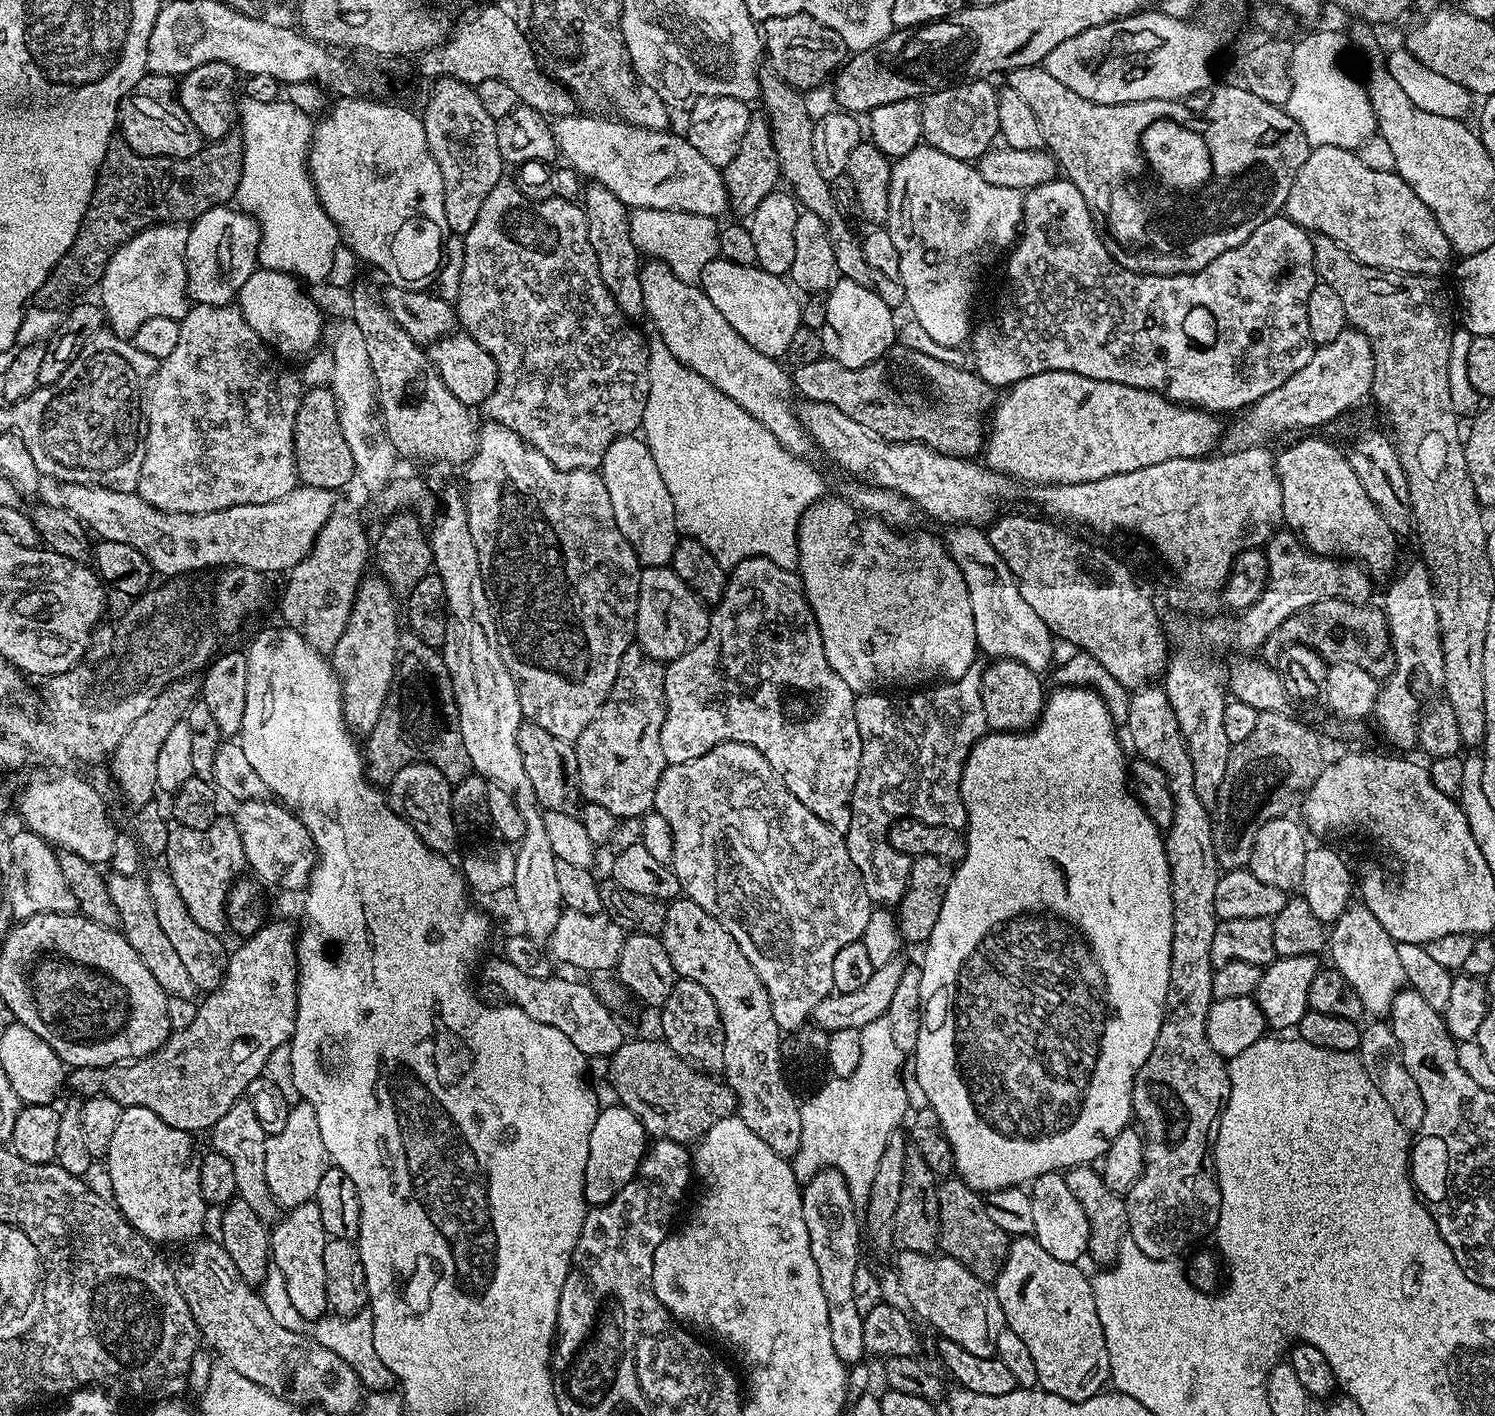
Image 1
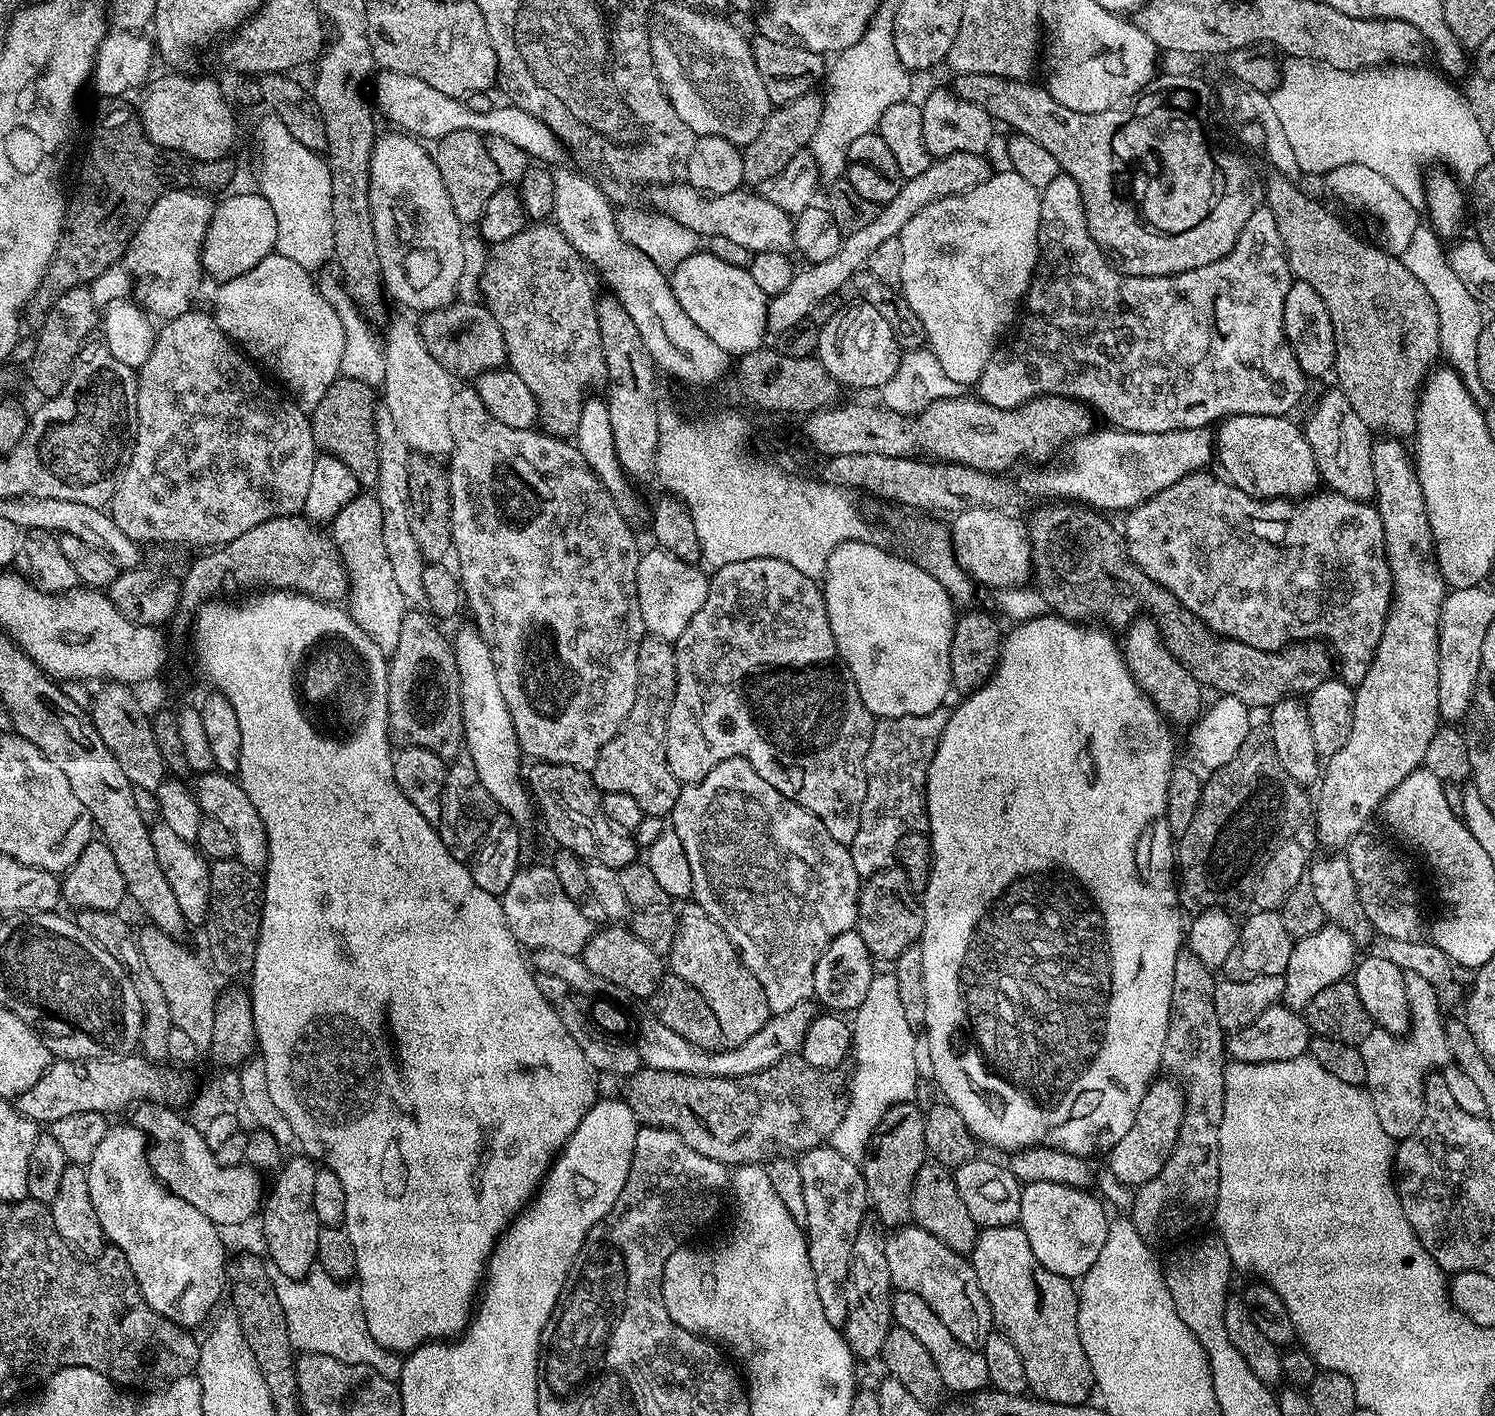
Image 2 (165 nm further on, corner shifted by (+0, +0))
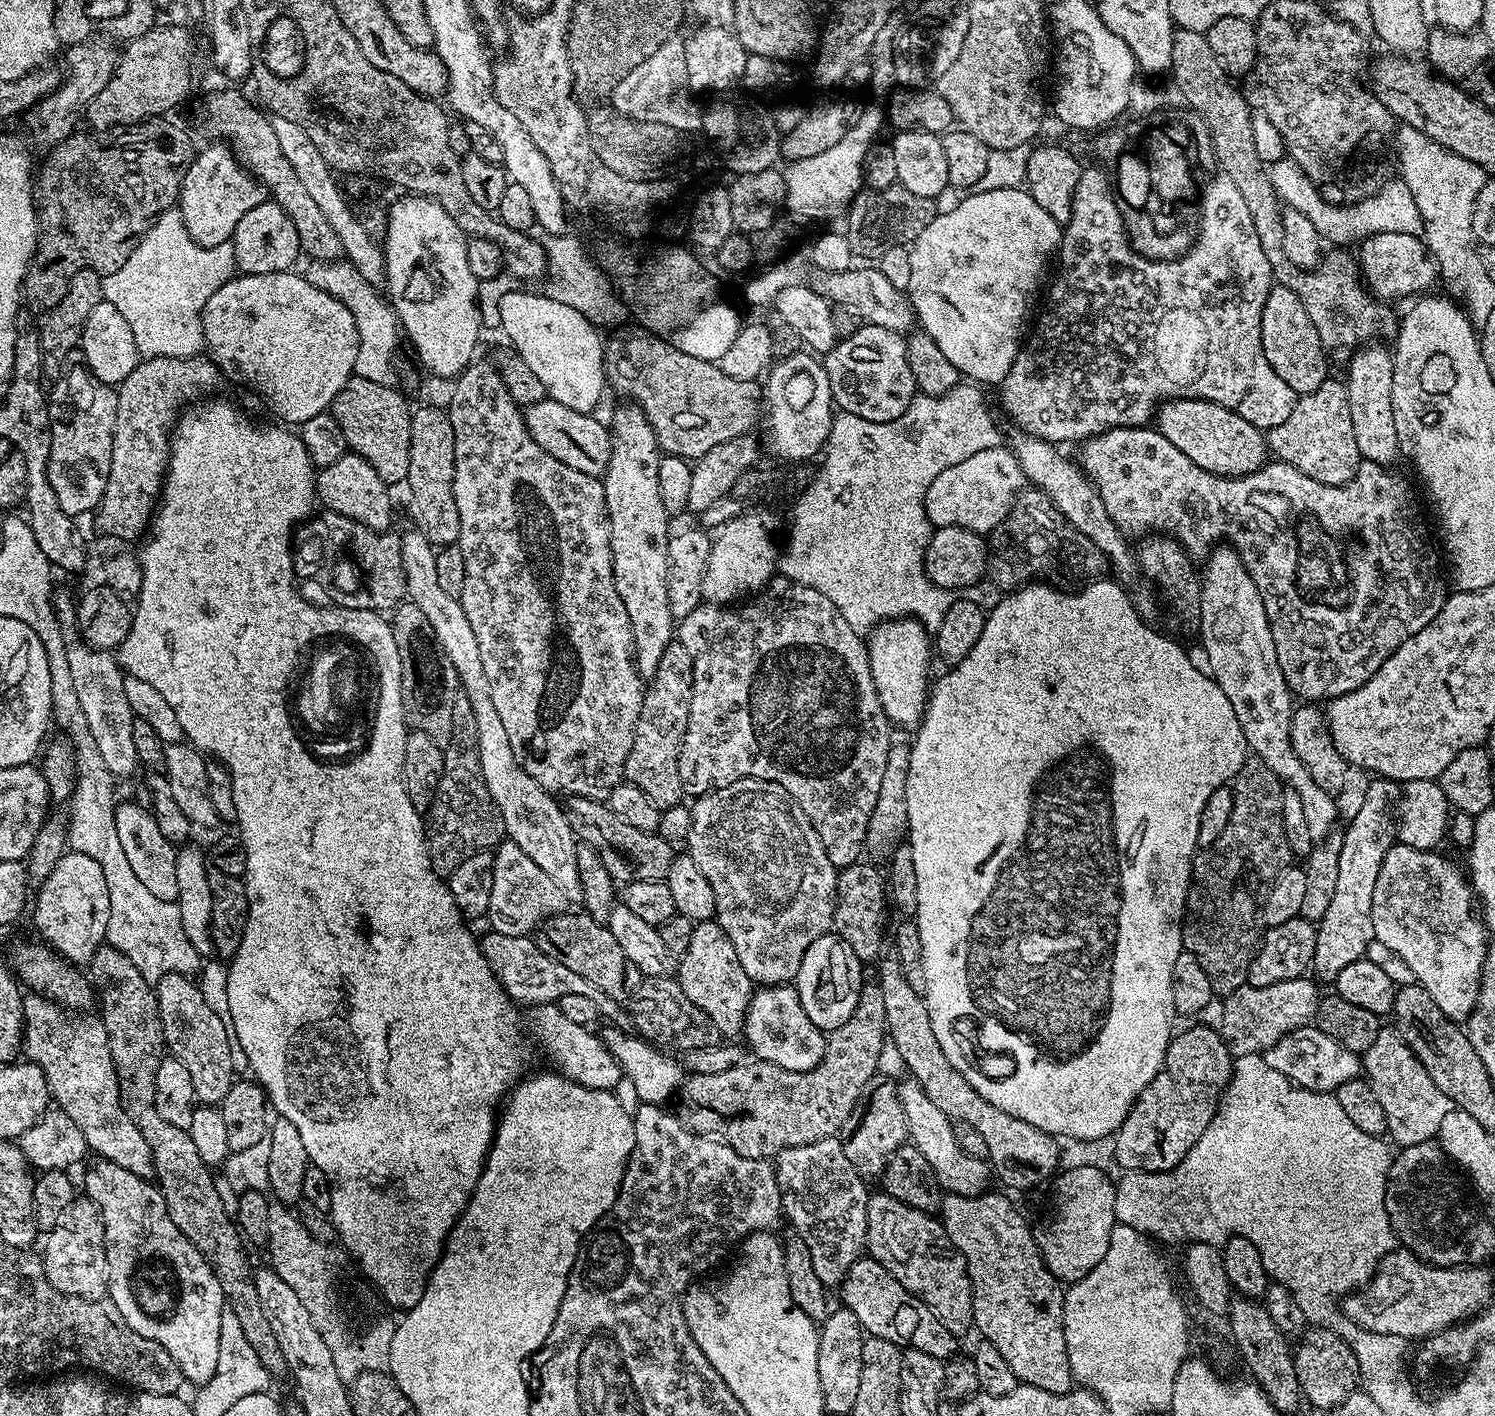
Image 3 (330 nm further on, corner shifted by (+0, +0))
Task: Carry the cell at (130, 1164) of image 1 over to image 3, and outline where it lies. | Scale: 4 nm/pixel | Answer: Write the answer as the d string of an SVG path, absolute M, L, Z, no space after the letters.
M97 1159L95 1163L96 1165L89 1170L84 1184L88 1187L87 1199L93 1200L98 1205L100 1217L104 1223L104 1245L106 1246L106 1262L108 1263L106 1269L107 1299L112 1300L114 1306L118 1306L118 1314L122 1314L126 1326L130 1326L130 1330L134 1330L134 1334L142 1334L142 1338L150 1338L154 1342L158 1342L158 1346L162 1346L162 1350L166 1350L166 1354L170 1354L170 1358L174 1358L178 1370L184 1375L184 1379L189 1385L191 1383L192 1386L205 1384L214 1376L214 1370L218 1368L218 1334L222 1330L222 1318L226 1311L222 1286L218 1282L214 1270L206 1262L206 1258L202 1258L200 1251L184 1237L182 1230L178 1230L178 1226L174 1226L174 1222L166 1210L166 1202L155 1183L149 1182L138 1174L130 1174L130 1170L122 1170L122 1166L109 1160Z

